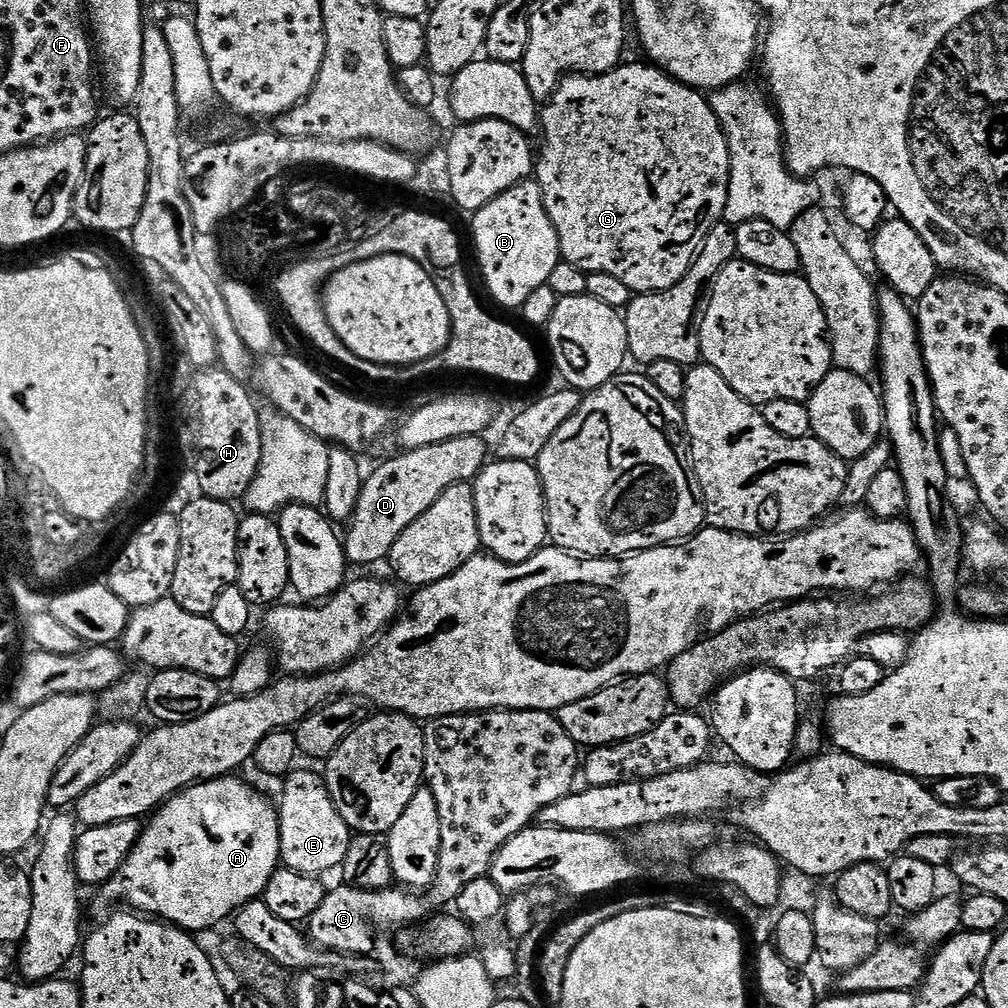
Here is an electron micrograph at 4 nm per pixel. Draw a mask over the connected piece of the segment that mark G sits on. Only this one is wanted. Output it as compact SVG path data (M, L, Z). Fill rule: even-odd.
M648 62L643 63L628 65L625 63L623 66L617 66L612 71L599 76L583 74L565 76L556 90L555 99L572 101L569 102L568 109L558 113L556 117L548 115L543 117L542 124L545 129L547 127L556 128L549 130L548 137L544 140L544 149L541 152L539 149L538 163L534 168L542 190L546 214L558 234L562 259L589 274L594 272L614 274L614 278L626 282L626 286L630 286L630 290L634 294L661 292L677 284L686 275L692 261L696 259L704 244L706 234L710 234L712 227L724 219L728 183L731 180L731 155L728 152L727 138L709 104L709 97L703 91L680 83L679 80L675 80L673 76L668 75L659 67Z

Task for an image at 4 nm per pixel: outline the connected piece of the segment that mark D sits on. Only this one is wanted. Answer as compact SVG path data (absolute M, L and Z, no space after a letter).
M463 436L434 446L413 448L400 454L404 456L396 456L393 460L378 465L372 473L369 471L360 491L356 509L352 511L352 519L347 521L348 533L345 531L342 536L344 554L348 558L349 565L376 564L379 560L387 561L394 542L402 534L402 530L406 530L406 526L410 526L414 518L426 514L426 510L430 510L430 506L438 502L438 498L447 488L455 484L475 481L490 456L490 448L487 448L482 441L480 436Z

